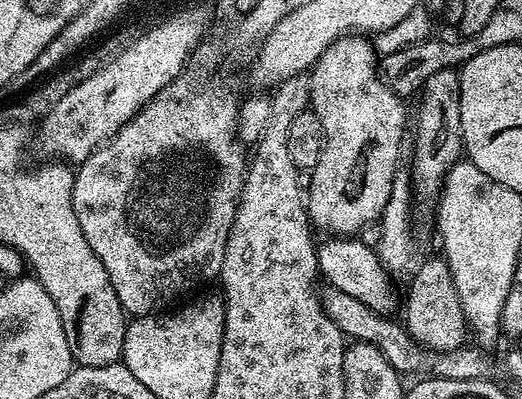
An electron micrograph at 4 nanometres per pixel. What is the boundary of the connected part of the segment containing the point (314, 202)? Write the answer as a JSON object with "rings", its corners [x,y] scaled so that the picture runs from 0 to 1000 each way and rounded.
{"rings":[[[659,88],[649,93],[621,128],[603,155],[600,170],[592,183],[592,201],[596,211],[596,253],[594,281],[607,288],[607,298],[615,298],[615,318],[619,321],[619,376],[615,378],[615,398],[607,409],[603,424],[594,426],[592,444],[596,444],[596,476],[592,471],[584,484],[584,506],[588,524],[588,541],[594,561],[605,576],[621,574],[626,589],[688,589],[701,564],[716,566],[732,544],[738,529],[738,509],[745,509],[745,479],[753,479],[753,449],[757,446],[764,414],[764,381],[772,373],[772,321],[780,313],[780,273],[774,246],[757,236],[734,206],[734,195],[726,188],[726,153],[718,130],[716,110],[701,90],[695,88]]]}

